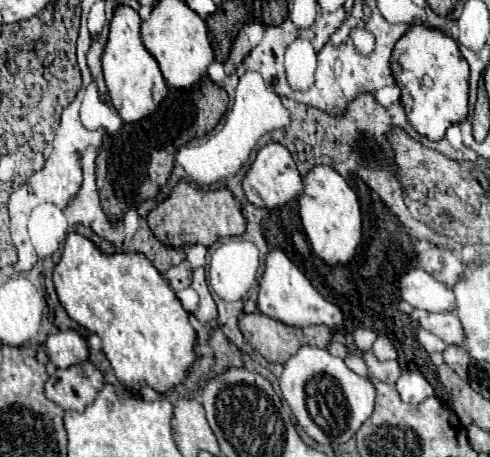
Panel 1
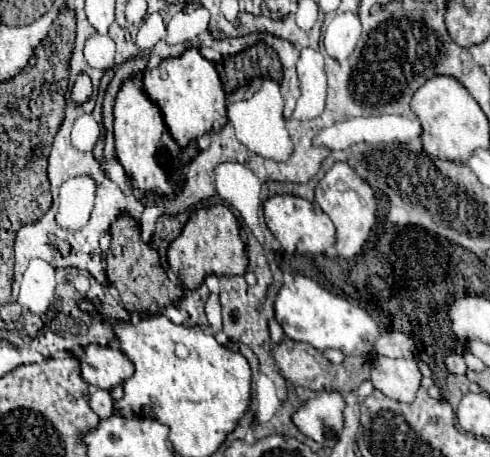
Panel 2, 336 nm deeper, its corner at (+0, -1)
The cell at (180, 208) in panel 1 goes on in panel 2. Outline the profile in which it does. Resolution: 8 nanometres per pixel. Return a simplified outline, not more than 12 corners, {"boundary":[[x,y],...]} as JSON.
{"boundary":[[222,204],[194,210],[168,266],[190,290],[208,274],[244,274],[238,220]]}

